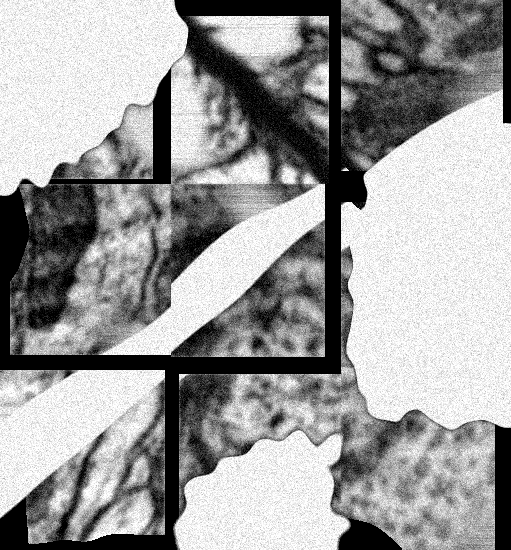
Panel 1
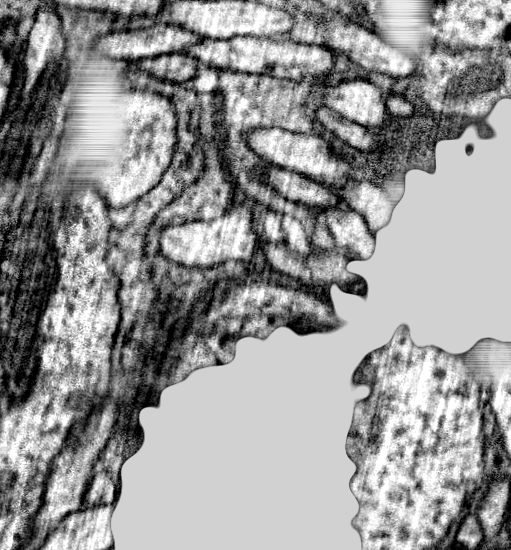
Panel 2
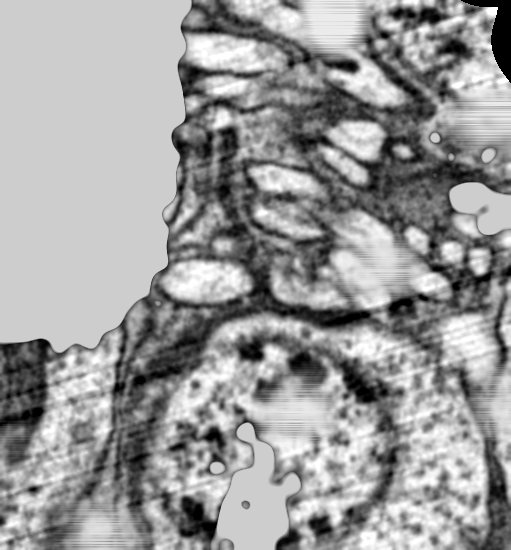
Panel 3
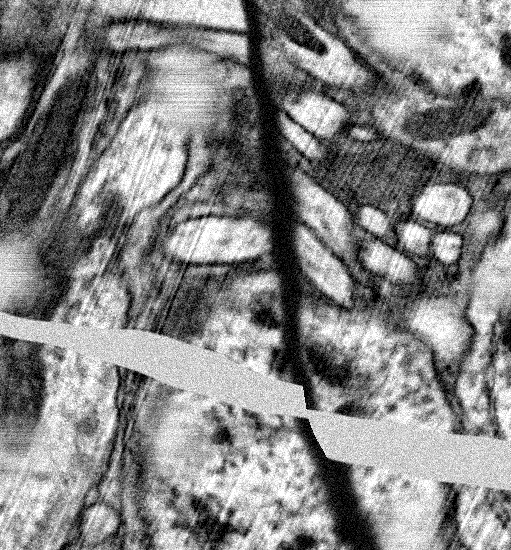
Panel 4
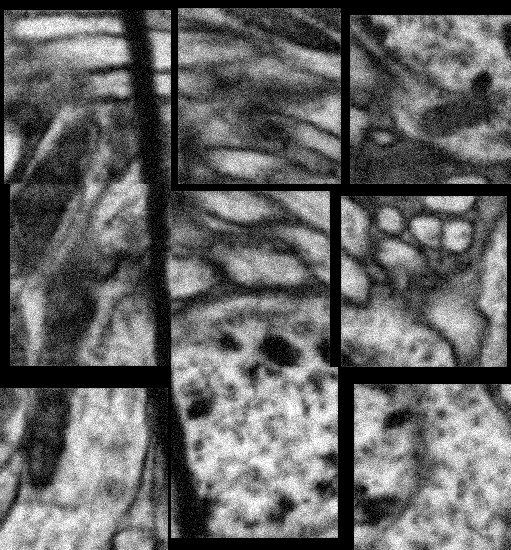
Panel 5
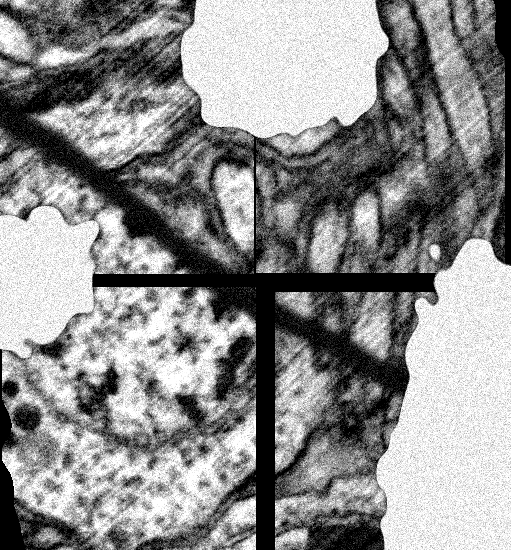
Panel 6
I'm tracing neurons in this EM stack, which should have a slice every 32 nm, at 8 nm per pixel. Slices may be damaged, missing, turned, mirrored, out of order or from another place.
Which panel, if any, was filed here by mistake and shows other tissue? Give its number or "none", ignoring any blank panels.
none

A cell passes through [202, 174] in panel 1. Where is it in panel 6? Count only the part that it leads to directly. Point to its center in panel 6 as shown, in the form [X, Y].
[237, 191]

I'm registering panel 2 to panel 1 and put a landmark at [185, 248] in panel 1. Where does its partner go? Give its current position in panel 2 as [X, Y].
[176, 322]

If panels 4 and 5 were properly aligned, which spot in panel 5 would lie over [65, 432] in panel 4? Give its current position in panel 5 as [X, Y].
[91, 457]

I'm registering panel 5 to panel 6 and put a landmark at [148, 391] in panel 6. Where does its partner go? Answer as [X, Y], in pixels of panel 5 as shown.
[373, 455]

